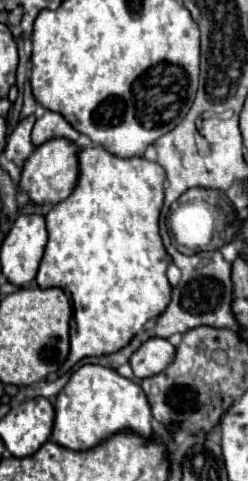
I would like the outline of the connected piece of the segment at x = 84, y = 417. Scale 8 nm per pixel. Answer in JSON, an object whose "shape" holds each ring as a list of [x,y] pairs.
{"shape":[[[83,365],[67,381],[55,399],[55,425],[51,441],[73,451],[87,451],[119,431],[153,435],[153,415],[143,389],[103,365]]]}

